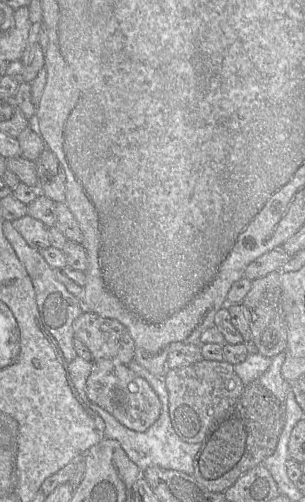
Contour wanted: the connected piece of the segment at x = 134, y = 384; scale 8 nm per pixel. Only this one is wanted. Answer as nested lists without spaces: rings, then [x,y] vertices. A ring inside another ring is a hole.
[[[84,311],[75,319],[73,329],[74,338],[79,339],[92,355],[93,369],[86,380],[85,388],[88,399],[110,413],[126,428],[137,432],[147,430],[160,415],[161,401],[151,385],[128,367],[135,353],[134,341],[128,329],[115,319],[105,318],[90,311]]]

